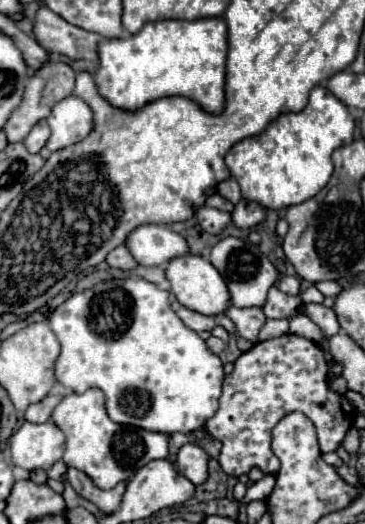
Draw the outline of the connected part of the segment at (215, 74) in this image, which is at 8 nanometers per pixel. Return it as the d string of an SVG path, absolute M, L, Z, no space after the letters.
M223 16L199 20L159 20L147 22L139 34L99 44L99 72L95 82L103 98L117 108L139 108L159 96L189 96L209 114L221 114L225 108L225 58L227 58L227 24Z

